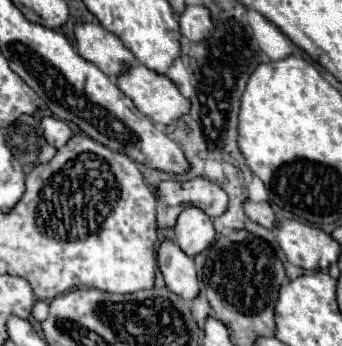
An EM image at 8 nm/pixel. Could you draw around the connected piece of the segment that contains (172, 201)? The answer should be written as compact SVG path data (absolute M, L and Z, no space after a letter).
M192 178L184 182L166 180L156 190L158 226L174 226L182 208L198 206L208 216L222 216L228 210L228 194L206 178Z

